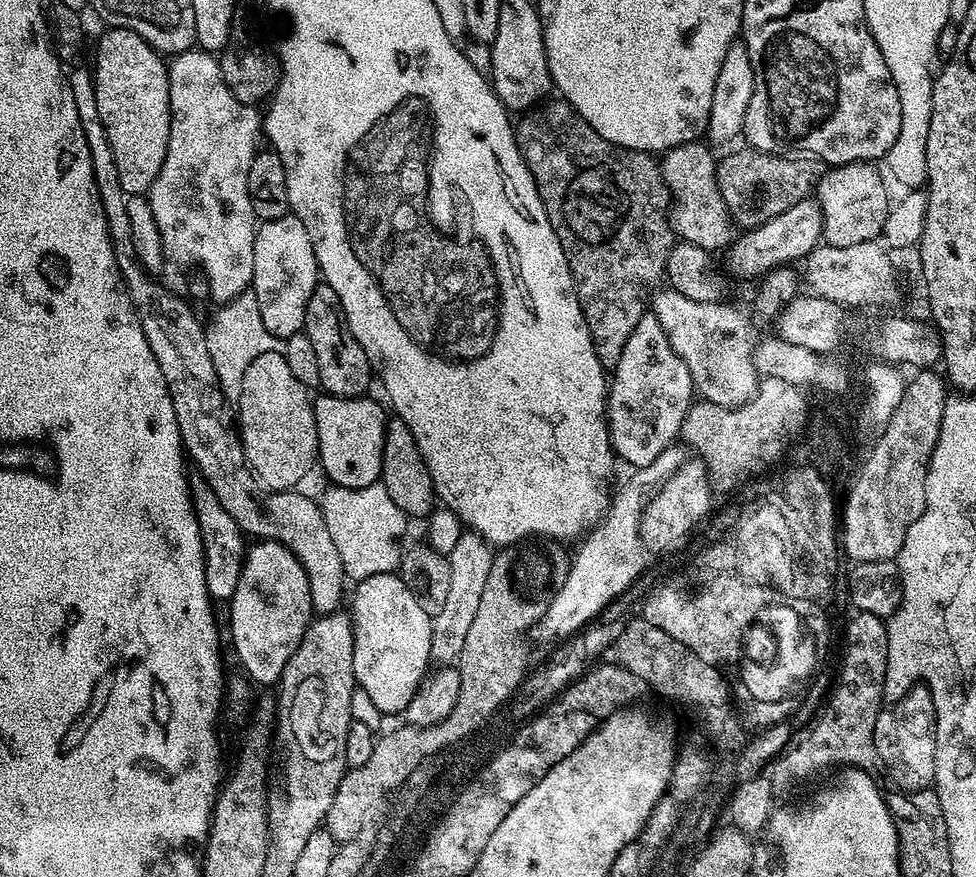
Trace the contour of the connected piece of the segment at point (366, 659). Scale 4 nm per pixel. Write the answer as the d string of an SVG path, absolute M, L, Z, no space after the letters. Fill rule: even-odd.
M387 572L386 574L374 574L370 578L359 581L356 589L351 589L350 615L352 617L352 629L354 630L354 674L359 688L370 694L374 706L385 714L403 713L404 708L414 698L414 694L420 689L429 671L428 664L432 660L430 654L430 642L432 641L432 616L430 612L420 605L420 600L415 591L398 574Z

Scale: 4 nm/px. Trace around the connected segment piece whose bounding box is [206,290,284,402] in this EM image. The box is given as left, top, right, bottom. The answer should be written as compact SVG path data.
M252 290L239 292L234 299L221 303L216 317L206 324L206 342L210 350L210 362L214 362L214 374L218 374L220 389L225 401L236 402L242 390L242 374L246 374L246 366L254 362L262 354L283 352L284 340L266 330L262 322L258 299Z

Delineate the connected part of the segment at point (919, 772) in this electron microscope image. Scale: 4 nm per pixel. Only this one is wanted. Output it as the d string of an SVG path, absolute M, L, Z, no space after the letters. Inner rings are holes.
M913 686L908 689L908 692L904 696L901 696L898 700L893 700L887 705L889 708L881 707L876 713L876 719L872 725L872 751L875 759L880 760L880 764L884 767L884 772L901 788L905 794L911 794L914 792L923 792L933 787L932 779L934 778L934 750L936 749L936 715L934 714L934 702L932 696L928 693L927 687Z

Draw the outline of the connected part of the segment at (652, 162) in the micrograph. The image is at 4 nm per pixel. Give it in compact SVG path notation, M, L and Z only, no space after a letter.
M556 98L553 104L543 104L541 103L539 106L525 111L519 117L521 120L517 119L515 121L516 145L526 162L526 166L530 170L530 174L534 178L536 189L542 198L542 206L550 218L550 226L554 230L554 234L558 234L558 242L562 242L562 250L566 254L566 262L572 271L572 280L576 284L576 297L580 303L582 314L586 318L586 326L590 330L590 338L594 342L594 350L598 354L598 362L606 370L612 370L615 369L616 364L622 358L622 350L626 346L630 334L634 332L634 326L638 326L640 319L646 315L644 287L648 283L656 284L659 280L663 281L665 279L666 262L674 243L674 233L669 217L666 215L670 208L668 188L664 185L664 179L660 173L660 166L655 155L647 152L636 152L632 148L623 148L606 138L602 138L602 134L594 131L563 99Z

